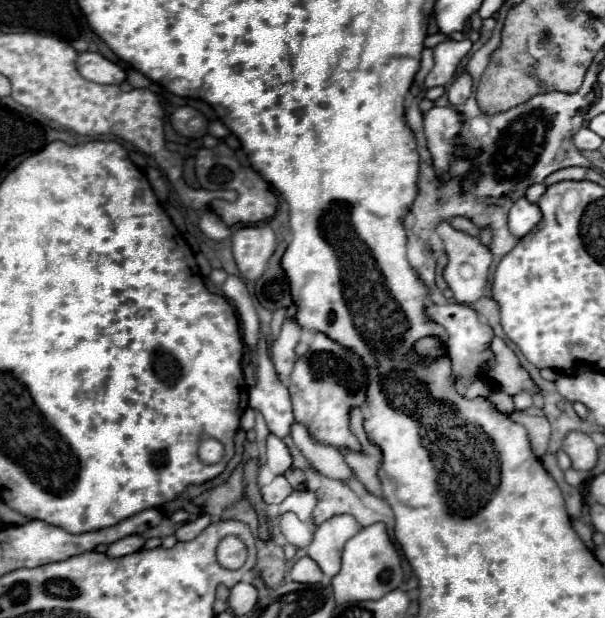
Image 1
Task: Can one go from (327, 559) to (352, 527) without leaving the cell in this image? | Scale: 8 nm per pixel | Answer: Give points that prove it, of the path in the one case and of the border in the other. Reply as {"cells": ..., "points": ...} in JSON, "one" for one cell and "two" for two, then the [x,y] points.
{"cells":"one","points":[[336,545]]}

